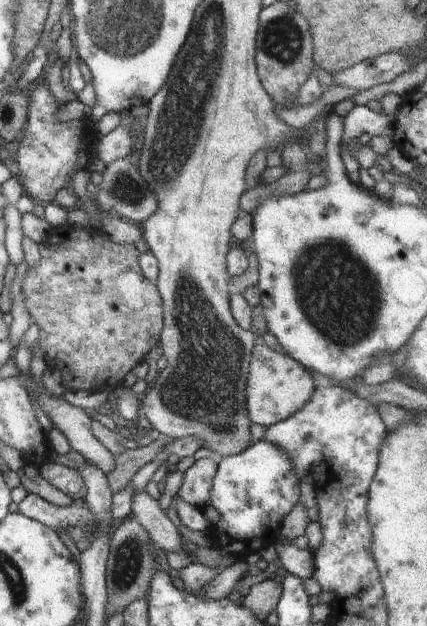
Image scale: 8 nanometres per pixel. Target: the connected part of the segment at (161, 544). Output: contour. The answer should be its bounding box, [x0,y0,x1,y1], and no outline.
[131,490,182,554]

